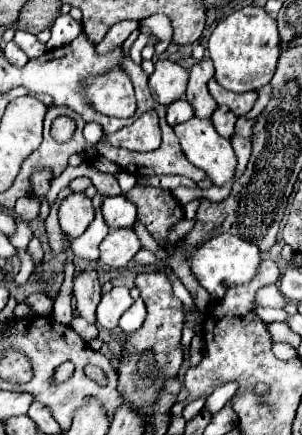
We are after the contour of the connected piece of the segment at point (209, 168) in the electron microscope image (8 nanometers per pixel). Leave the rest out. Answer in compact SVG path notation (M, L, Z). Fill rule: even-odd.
M190 118L178 126L174 132L182 144L186 158L200 170L208 174L214 186L226 184L234 176L236 154L228 138L222 138L210 120Z

